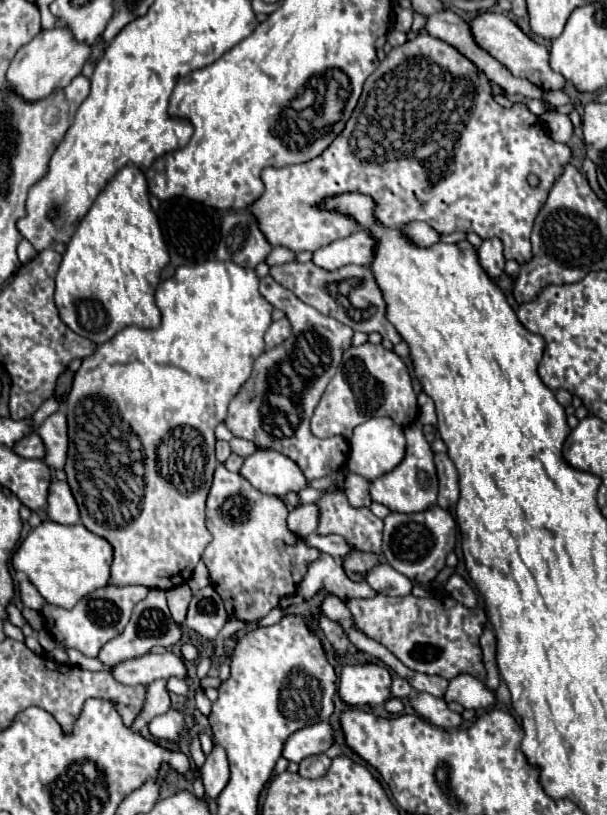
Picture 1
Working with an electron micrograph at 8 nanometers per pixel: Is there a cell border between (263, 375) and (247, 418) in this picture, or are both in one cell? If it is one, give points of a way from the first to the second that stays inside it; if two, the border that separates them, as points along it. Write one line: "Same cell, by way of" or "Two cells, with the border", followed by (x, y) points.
Same cell, by way of (259, 398)

